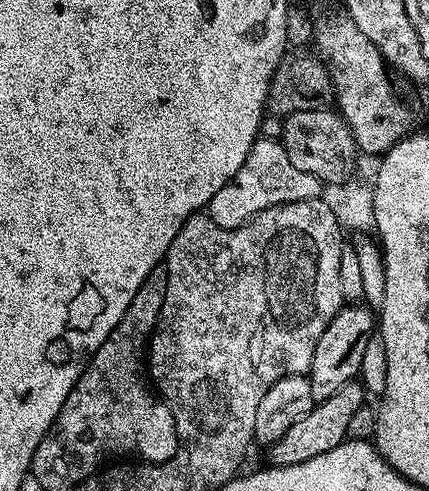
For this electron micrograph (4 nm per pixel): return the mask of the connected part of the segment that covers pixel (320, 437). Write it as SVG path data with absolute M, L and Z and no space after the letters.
M359 380L348 381L342 387L338 387L338 391L330 395L330 399L315 402L311 411L302 415L302 419L298 419L298 423L294 423L294 427L290 427L290 431L286 431L282 439L267 446L266 453L271 460L269 462L273 466L297 465L306 463L318 455L326 455L326 451L334 451L334 447L338 447L347 438L349 420L365 405L364 386Z

